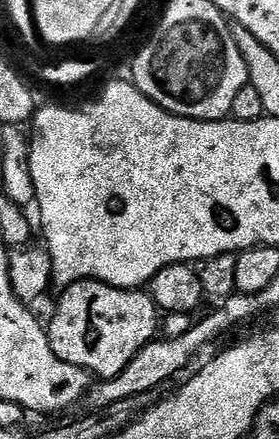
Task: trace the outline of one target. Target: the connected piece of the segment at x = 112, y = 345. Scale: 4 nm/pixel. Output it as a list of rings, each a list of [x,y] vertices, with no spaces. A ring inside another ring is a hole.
[[[87,280],[65,287],[48,321],[52,352],[68,364],[84,368],[99,379],[115,378],[160,334],[160,311],[145,289],[121,290]]]

